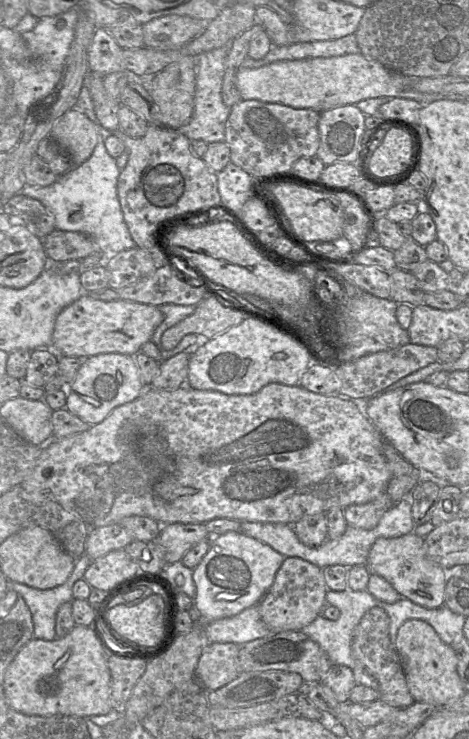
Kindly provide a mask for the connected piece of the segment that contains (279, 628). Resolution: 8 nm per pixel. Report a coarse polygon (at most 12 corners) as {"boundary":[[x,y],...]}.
{"boundary":[[286,557],[259,613],[275,633],[322,613],[322,568]]}

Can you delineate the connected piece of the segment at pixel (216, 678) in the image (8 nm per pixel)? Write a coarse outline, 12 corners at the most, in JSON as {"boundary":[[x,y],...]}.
{"boundary":[[210,643],[195,677],[217,690],[240,674],[236,643]]}

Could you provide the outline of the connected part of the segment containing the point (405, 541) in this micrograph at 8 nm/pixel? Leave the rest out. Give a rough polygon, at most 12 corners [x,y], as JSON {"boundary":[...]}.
{"boundary":[[414,532],[378,538],[368,568],[426,608],[444,605],[449,572]]}

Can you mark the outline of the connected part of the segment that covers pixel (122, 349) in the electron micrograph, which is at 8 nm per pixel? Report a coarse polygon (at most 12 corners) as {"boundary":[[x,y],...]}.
{"boundary":[[85,293],[58,314],[51,346],[69,357],[135,356],[156,306]]}

